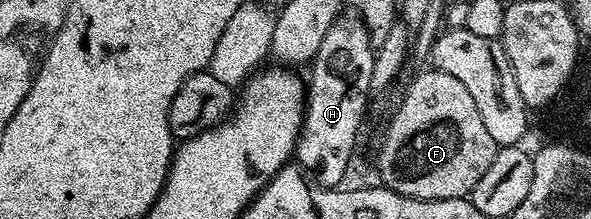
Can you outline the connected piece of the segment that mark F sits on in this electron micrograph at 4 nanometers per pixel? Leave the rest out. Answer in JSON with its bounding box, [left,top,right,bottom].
[377,68,499,200]

